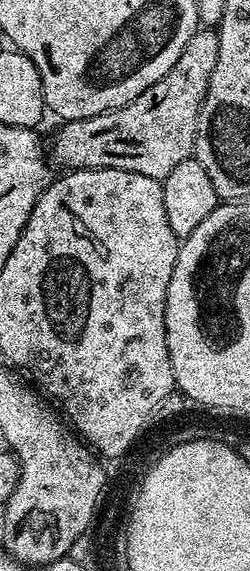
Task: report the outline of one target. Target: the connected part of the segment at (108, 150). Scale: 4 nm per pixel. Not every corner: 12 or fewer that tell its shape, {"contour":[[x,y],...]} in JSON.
{"contour":[[200,27],[161,82],[117,110],[60,123],[63,170],[162,182],[192,159],[217,66]]}

